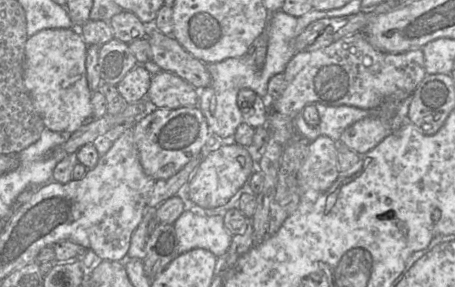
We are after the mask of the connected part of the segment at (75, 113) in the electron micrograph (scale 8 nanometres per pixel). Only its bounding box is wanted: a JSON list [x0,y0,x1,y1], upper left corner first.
[23,28,93,134]

